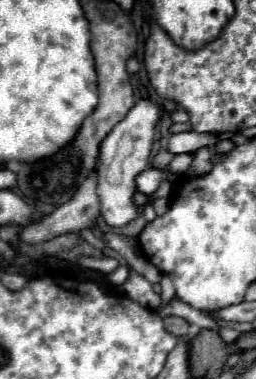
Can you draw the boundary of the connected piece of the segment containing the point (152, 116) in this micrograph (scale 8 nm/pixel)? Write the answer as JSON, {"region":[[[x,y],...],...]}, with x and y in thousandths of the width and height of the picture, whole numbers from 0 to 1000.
{"region":[[[543,261],[504,288],[488,314],[473,314],[473,325],[457,325],[395,377],[387,441],[379,441],[387,451],[379,509],[395,525],[395,573],[434,599],[480,599],[535,573],[535,551],[512,530],[527,509],[527,467],[582,435],[582,404],[613,319],[621,319],[621,288],[582,261]]]}

